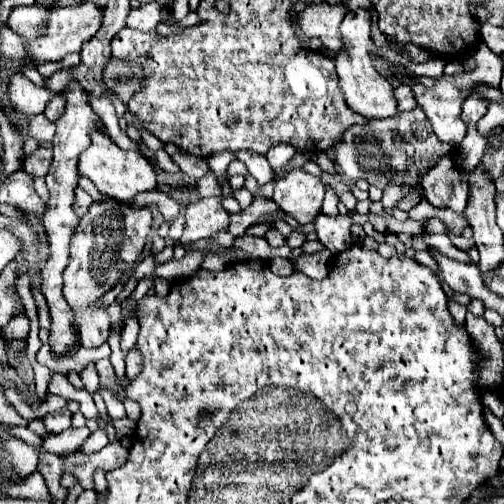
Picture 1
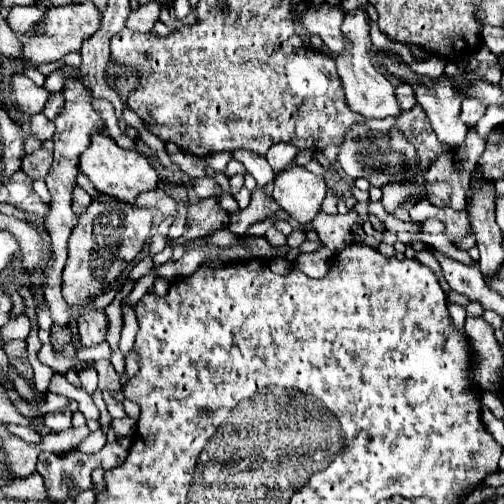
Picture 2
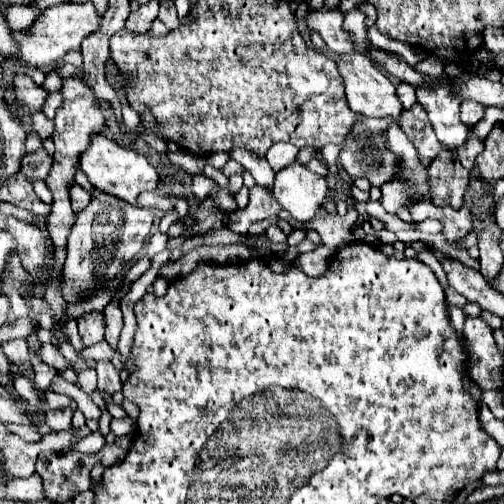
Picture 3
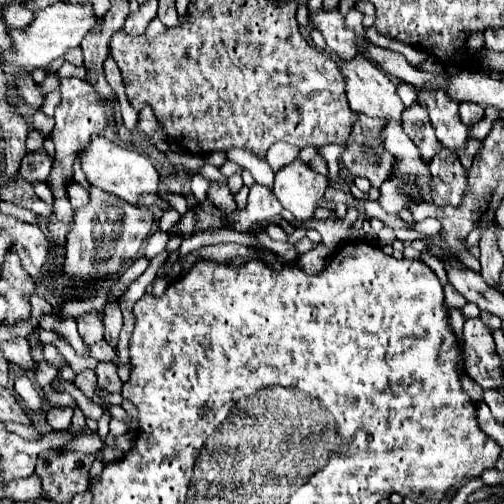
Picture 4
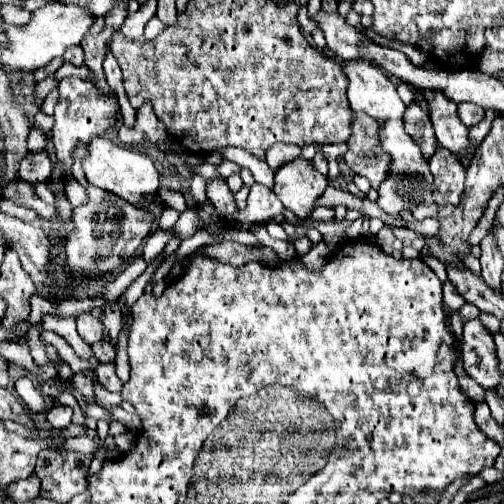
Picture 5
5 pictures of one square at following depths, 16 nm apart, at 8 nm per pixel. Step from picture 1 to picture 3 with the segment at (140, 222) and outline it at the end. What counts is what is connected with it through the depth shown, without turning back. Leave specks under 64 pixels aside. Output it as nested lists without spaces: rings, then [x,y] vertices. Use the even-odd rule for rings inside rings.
[[[92,188],[92,200],[86,208],[76,212],[76,224],[68,236],[66,264],[64,264],[64,288],[62,296],[66,302],[82,302],[88,290],[94,290],[98,282],[112,280],[122,274],[126,262],[132,262],[146,238],[150,236],[154,224],[154,214],[150,208],[138,208],[98,192]],[[88,312],[84,316],[78,316],[76,322],[78,322],[78,332],[82,336],[82,342],[86,346],[92,346],[92,344],[104,340],[104,316],[102,316],[102,312]]]

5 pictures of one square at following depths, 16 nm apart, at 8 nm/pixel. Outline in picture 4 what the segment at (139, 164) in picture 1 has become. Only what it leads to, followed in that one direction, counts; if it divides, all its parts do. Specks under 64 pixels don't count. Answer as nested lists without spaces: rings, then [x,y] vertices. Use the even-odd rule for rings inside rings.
[[[94,136],[92,142],[88,144],[86,156],[82,158],[82,170],[92,186],[98,186],[98,188],[102,188],[102,190],[106,190],[106,192],[110,192],[110,194],[134,204],[134,206],[138,204],[142,194],[156,192],[158,180],[160,180],[154,164],[150,162],[150,158],[146,154],[134,152],[134,150],[120,146],[104,136]]]

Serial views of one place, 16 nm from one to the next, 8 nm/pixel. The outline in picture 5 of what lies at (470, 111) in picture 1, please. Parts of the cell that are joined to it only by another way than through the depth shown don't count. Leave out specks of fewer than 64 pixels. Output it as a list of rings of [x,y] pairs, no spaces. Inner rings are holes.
[[[460,104],[460,120],[472,128],[476,126],[480,120],[484,120],[484,110],[476,108],[474,104]]]

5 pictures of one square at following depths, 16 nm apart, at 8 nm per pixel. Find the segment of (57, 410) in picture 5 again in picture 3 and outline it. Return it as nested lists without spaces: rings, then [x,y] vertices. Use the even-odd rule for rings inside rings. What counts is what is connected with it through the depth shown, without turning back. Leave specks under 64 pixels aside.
[[[60,408],[60,410],[50,410],[46,412],[46,424],[54,430],[68,430],[70,428],[70,420],[72,420],[72,410],[70,408]]]

